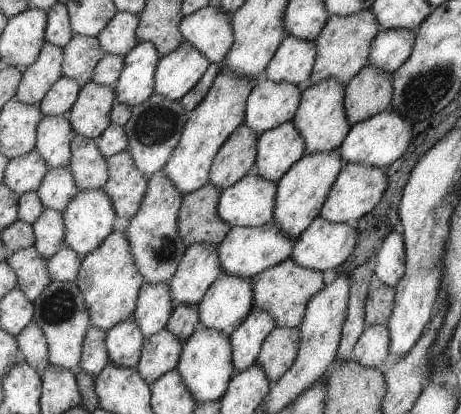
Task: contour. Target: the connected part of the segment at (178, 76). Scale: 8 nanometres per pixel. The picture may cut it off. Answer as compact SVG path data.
M185 41L175 52L162 57L155 73L155 94L180 101L203 80L212 62L196 46Z

